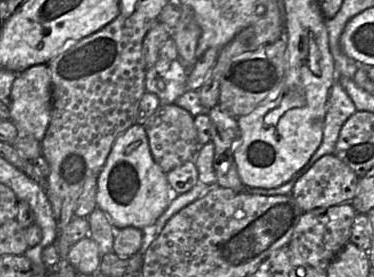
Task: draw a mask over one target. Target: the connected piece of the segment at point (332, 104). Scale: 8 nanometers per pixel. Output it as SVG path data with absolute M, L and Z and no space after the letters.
M335 80L327 101L327 113L322 142L306 165L303 166L288 182L277 188L253 188L245 185L244 192L266 196L291 195L292 189L298 179L304 175L319 158L326 154L334 154L339 134L344 123L356 112L357 109L354 102L342 85Z

